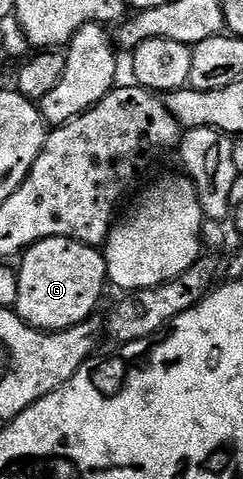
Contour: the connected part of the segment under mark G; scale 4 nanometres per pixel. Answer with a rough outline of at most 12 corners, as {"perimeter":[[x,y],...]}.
{"perimeter":[[75,238],[21,255],[16,313],[67,330],[95,313],[106,256]]}

